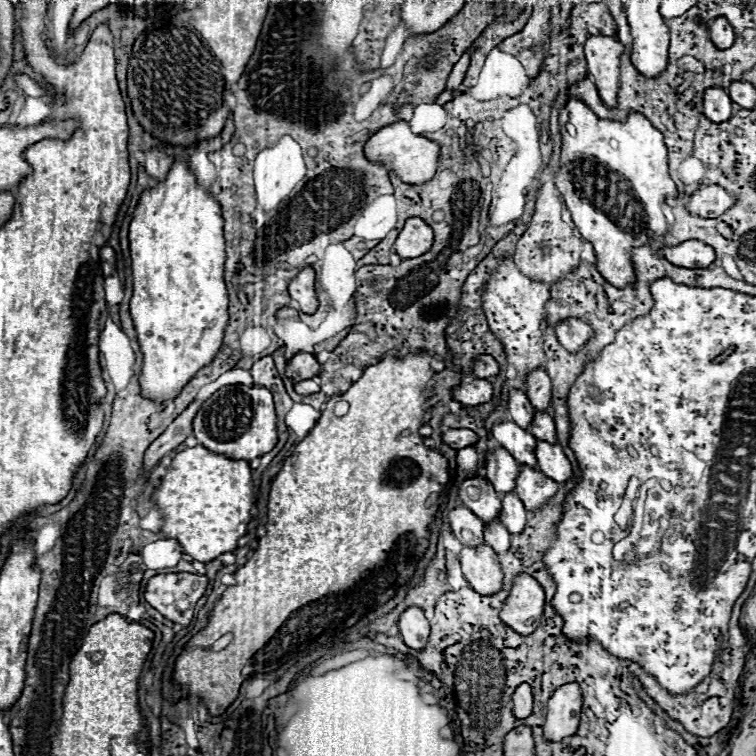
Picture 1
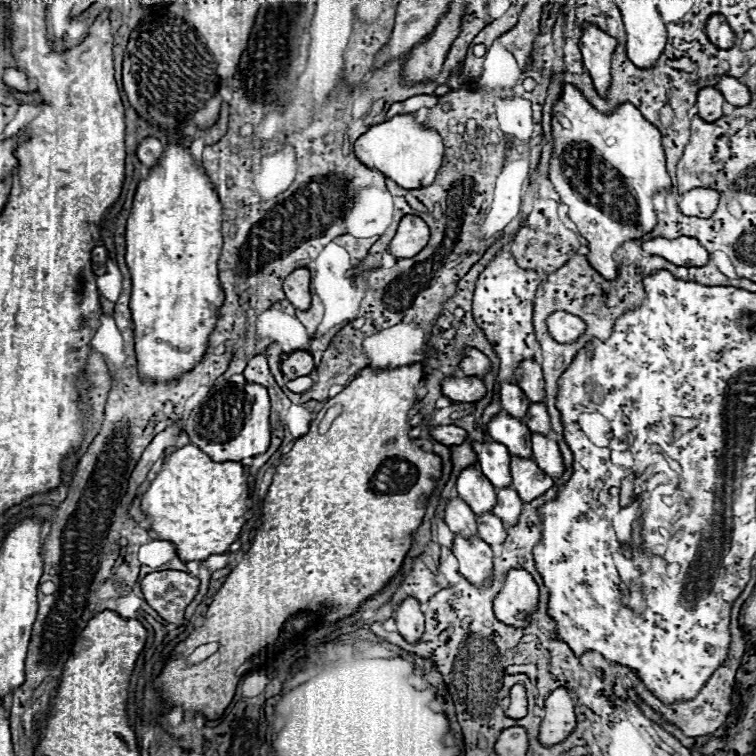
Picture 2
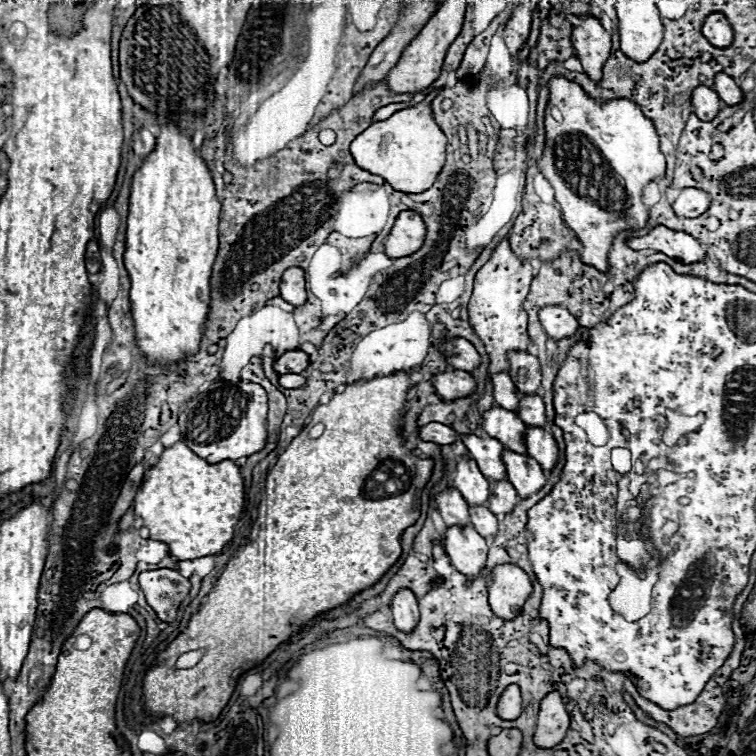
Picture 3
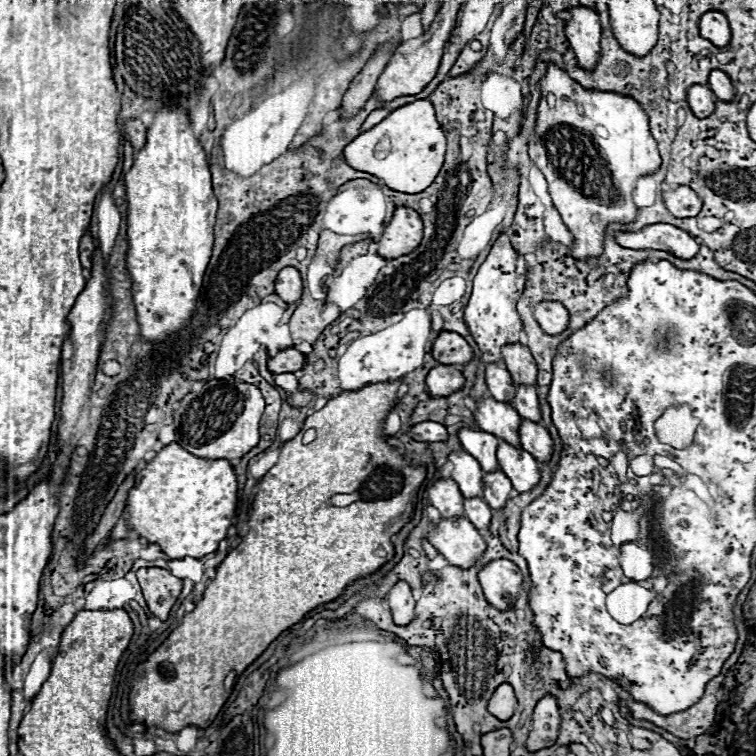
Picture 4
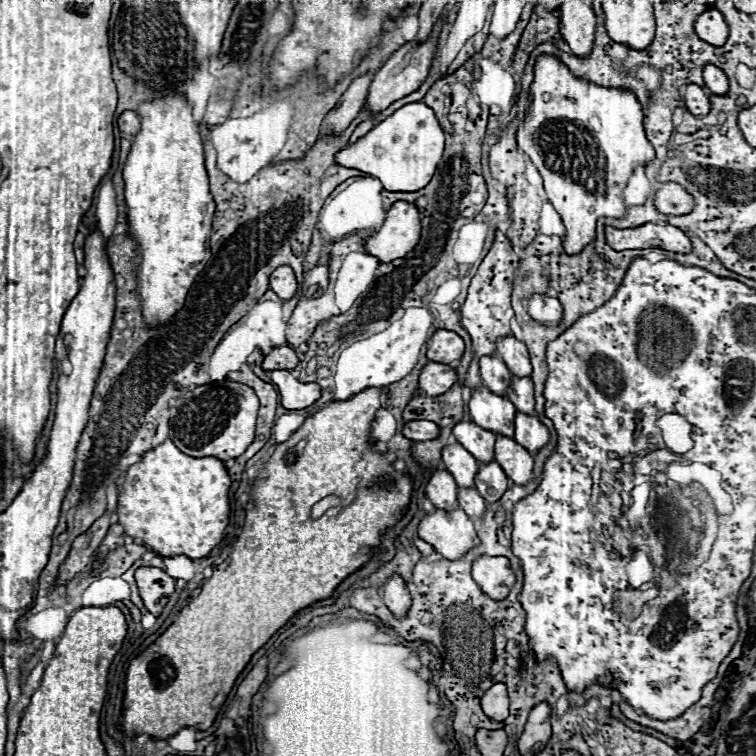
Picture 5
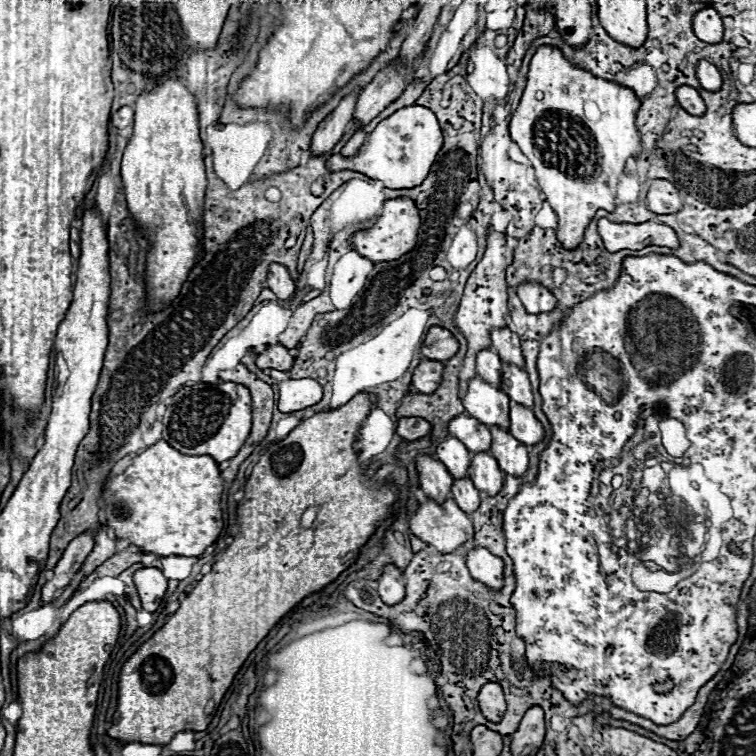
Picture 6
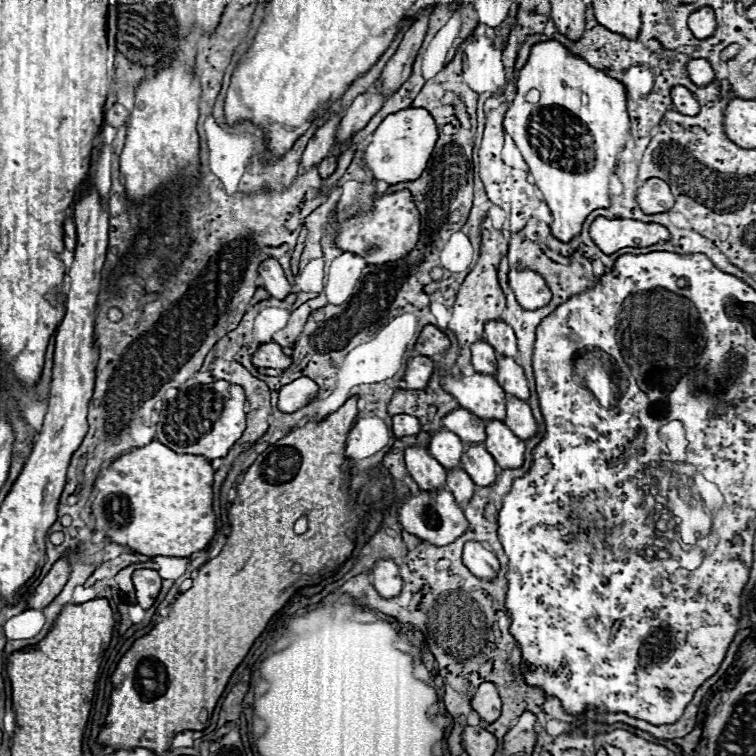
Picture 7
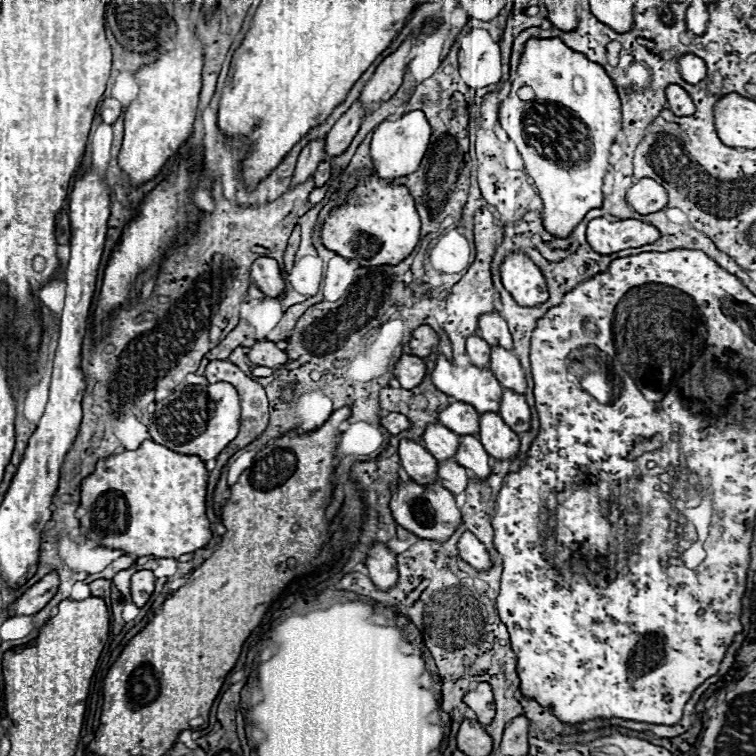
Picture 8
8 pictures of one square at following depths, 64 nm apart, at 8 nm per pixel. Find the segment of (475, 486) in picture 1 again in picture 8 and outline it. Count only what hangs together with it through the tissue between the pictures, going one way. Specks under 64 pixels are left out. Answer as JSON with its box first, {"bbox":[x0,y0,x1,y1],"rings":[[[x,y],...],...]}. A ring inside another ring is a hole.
{"bbox":[422,422,458,460],"rings":[[[440,422],[428,424],[422,434],[422,440],[424,440],[424,446],[428,448],[428,452],[438,460],[452,458],[458,448],[458,434],[448,430]]]}

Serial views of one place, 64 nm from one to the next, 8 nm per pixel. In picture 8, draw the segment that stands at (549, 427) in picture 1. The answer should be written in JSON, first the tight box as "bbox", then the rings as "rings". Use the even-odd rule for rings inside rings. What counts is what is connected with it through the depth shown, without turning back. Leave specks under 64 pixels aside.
{"bbox":[490,346,526,394],"rings":[[[492,346],[490,348],[490,370],[504,388],[518,390],[518,394],[524,394],[526,378],[524,378],[520,362],[512,350]]]}

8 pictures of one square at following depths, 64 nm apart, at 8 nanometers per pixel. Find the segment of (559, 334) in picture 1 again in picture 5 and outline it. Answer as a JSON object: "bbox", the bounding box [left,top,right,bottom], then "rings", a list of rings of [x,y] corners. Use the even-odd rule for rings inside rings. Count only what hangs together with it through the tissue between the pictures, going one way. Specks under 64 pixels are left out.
{"bbox":[526,294,562,324],"rings":[[[532,294],[526,300],[528,314],[532,318],[538,318],[538,322],[546,324],[558,324],[562,320],[562,306],[556,298],[546,296],[546,294]]]}

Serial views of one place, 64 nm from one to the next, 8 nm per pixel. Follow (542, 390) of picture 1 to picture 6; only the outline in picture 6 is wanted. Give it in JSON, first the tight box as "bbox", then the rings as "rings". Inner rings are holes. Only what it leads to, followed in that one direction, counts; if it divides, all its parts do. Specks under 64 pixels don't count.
{"bbox":[490,328,524,368],"rings":[[[494,328],[490,330],[490,340],[490,346],[500,354],[504,362],[514,362],[516,366],[524,368],[520,338],[514,332],[510,332],[508,328]]]}

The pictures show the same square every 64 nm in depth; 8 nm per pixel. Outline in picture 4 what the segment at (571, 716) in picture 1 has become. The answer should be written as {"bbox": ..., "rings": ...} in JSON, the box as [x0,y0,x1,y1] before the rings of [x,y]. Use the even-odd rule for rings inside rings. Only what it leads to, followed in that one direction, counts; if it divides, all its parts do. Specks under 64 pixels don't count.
{"bbox":[526,696,560,752],"rings":[[[544,696],[532,714],[532,730],[526,740],[528,752],[538,752],[542,748],[548,748],[558,738],[558,726],[560,726],[560,714],[558,704],[554,696]]]}

